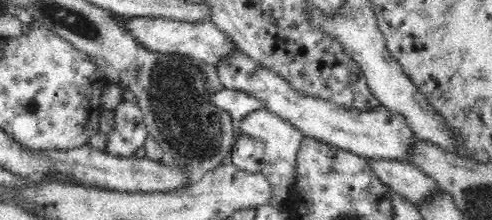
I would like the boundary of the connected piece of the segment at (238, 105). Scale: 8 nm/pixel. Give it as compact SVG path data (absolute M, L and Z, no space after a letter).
M223 89L209 97L208 103L217 105L225 110L235 123L241 123L251 113L264 109L266 106L257 97L252 97L243 91L235 89Z

